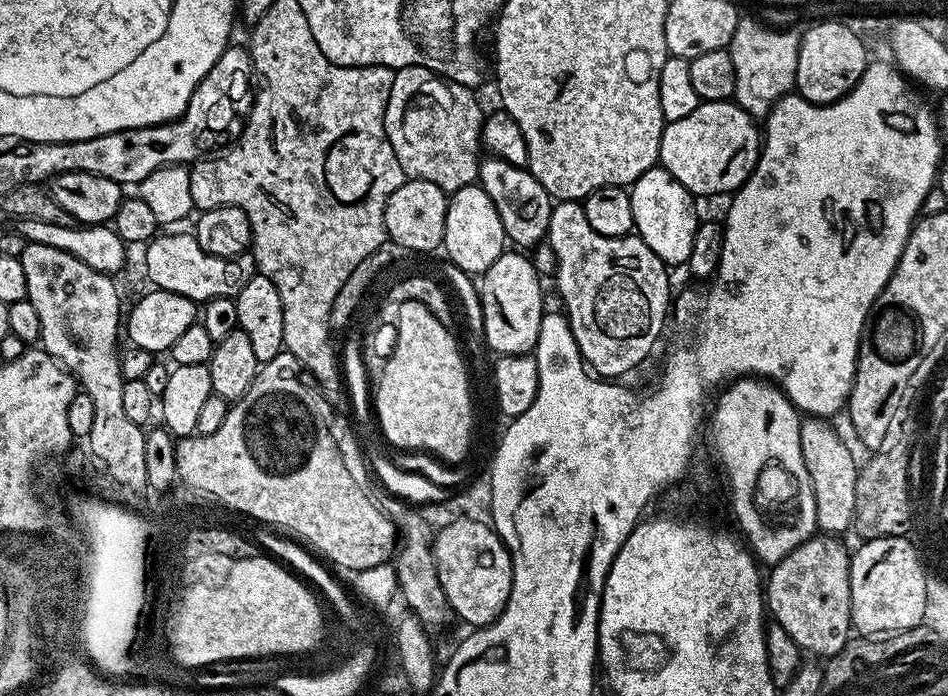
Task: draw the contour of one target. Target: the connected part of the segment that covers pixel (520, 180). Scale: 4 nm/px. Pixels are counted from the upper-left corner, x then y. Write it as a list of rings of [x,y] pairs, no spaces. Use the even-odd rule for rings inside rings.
[[[488,156],[481,159],[477,179],[498,210],[505,237],[511,243],[513,241],[515,247],[528,250],[524,248],[532,248],[547,237],[554,200],[532,172],[525,167],[516,167],[505,160]]]

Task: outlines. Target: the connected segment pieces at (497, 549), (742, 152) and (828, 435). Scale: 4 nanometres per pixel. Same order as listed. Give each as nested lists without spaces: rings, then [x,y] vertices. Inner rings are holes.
[[[466,519],[450,522],[435,533],[432,553],[449,609],[472,624],[468,626],[493,624],[510,598],[512,555],[491,523]]]
[[[705,100],[694,110],[694,114],[686,114],[686,118],[665,123],[659,163],[670,175],[678,178],[678,182],[682,182],[682,186],[686,186],[693,197],[716,196],[719,192],[735,193],[748,180],[759,160],[760,130],[755,124],[755,119],[734,100]]]
[[[807,417],[800,426],[800,442],[802,444],[803,460],[807,464],[814,486],[815,512],[817,529],[827,535],[839,535],[840,532],[851,529],[854,514],[854,499],[857,489],[857,474],[859,465],[856,465],[846,446],[835,434],[831,423],[821,417]]]

